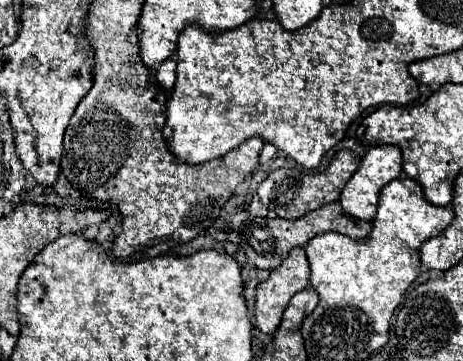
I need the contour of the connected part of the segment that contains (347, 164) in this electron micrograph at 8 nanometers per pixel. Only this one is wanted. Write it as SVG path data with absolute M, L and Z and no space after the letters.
M343 149L331 159L329 167L321 173L305 173L299 167L295 167L295 169L283 167L283 169L277 169L277 171L269 173L269 177L259 185L257 193L259 193L261 203L267 205L271 211L275 211L277 217L293 221L293 219L303 217L309 211L319 209L325 203L337 201L343 185L351 179L351 175L355 171L357 171L357 157L353 155L353 151Z

